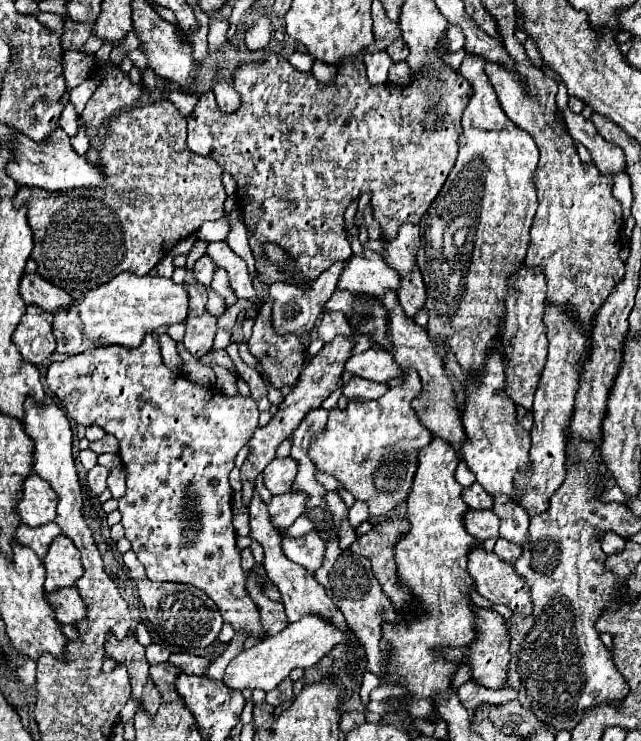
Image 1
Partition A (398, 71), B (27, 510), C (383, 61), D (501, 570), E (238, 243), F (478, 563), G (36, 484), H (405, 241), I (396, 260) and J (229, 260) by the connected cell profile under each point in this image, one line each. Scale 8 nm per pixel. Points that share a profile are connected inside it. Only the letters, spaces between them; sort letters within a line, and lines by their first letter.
A
B G
C
D F
E
H I
J

